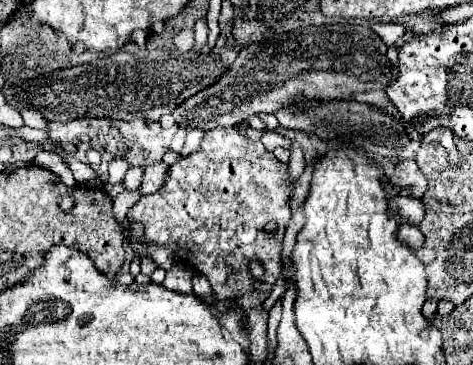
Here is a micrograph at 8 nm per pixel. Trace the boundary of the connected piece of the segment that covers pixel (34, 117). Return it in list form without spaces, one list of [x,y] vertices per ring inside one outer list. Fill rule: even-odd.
[[[23,108],[21,110],[21,118],[25,122],[25,126],[31,126],[31,128],[39,128],[39,130],[47,130],[49,128],[49,122],[35,110],[27,110]]]

